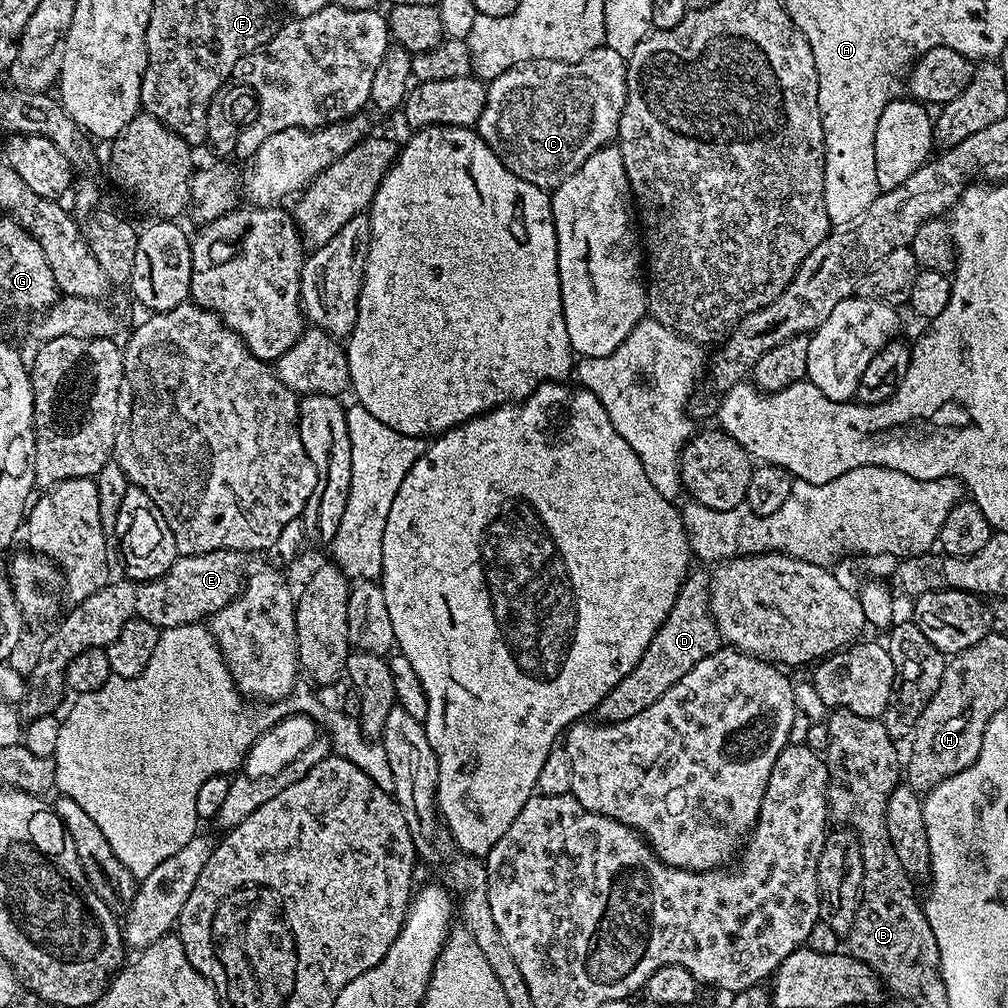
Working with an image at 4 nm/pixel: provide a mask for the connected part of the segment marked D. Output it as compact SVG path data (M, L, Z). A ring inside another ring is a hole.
M696 570L689 571L684 585L678 590L678 598L674 598L674 606L670 606L670 614L666 614L666 622L662 622L658 634L654 634L642 658L638 658L638 666L634 666L634 670L630 670L630 674L626 674L626 678L622 678L622 682L618 682L618 686L614 686L597 706L595 719L601 724L617 724L626 722L626 718L634 718L634 714L642 714L642 710L654 706L670 686L686 678L702 658L721 647L720 632L711 615L706 614L705 573L703 576Z

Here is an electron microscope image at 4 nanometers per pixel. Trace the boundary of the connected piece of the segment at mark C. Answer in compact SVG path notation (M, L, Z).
M601 46L581 60L532 60L491 77L487 85L486 106L474 125L475 131L494 150L496 159L518 178L543 190L554 190L590 154L607 148L617 139L616 131L626 106L626 57Z

